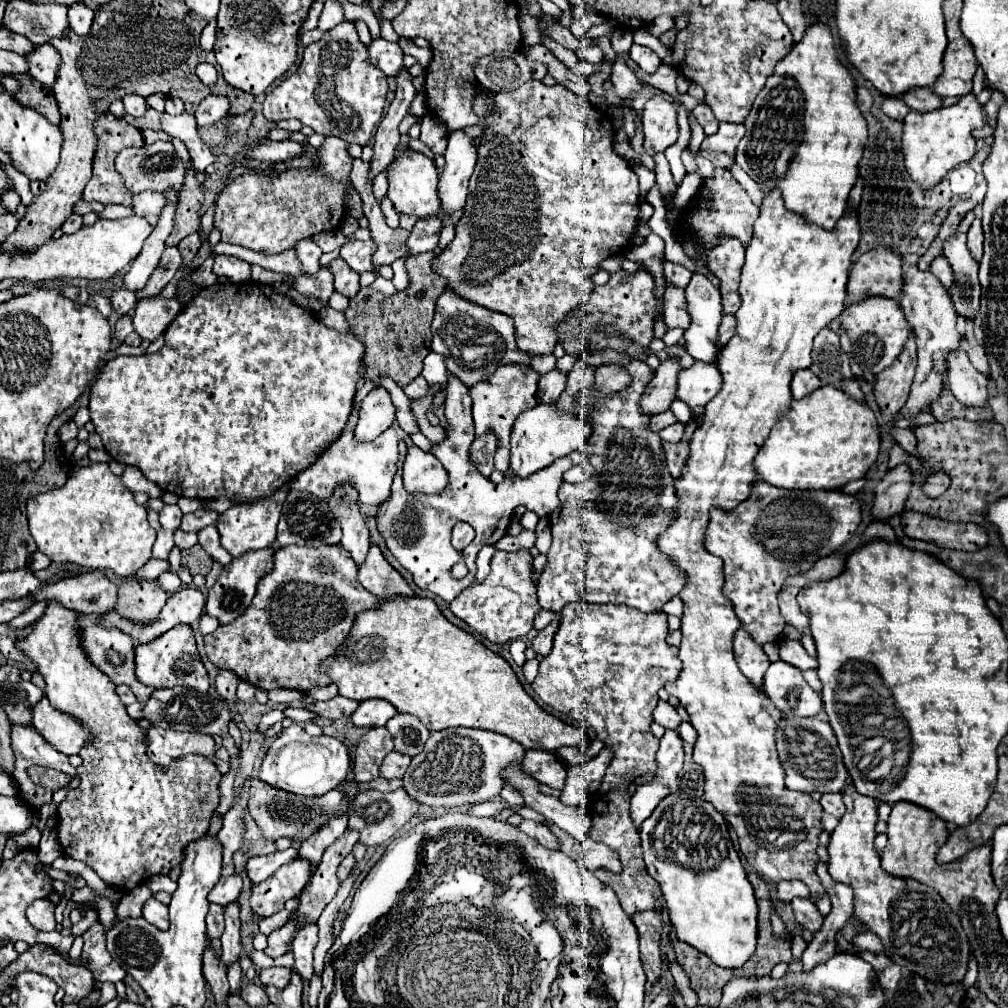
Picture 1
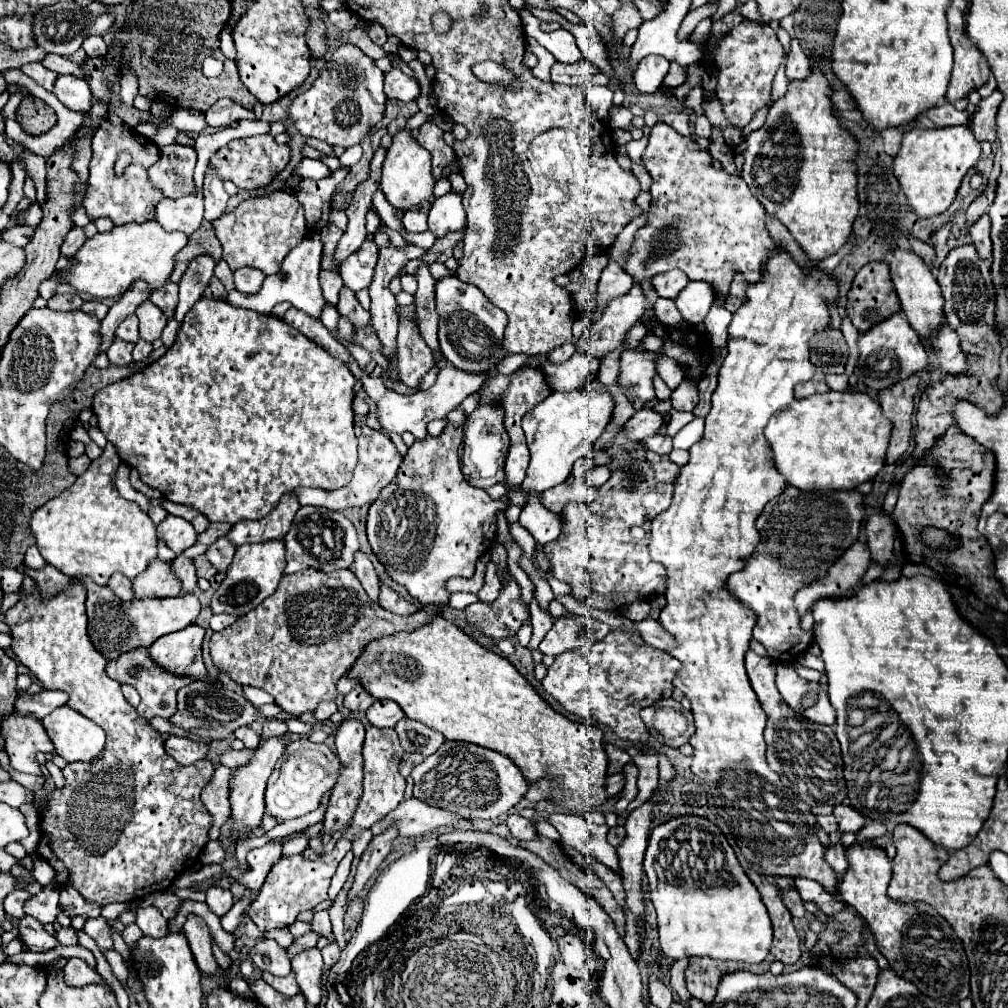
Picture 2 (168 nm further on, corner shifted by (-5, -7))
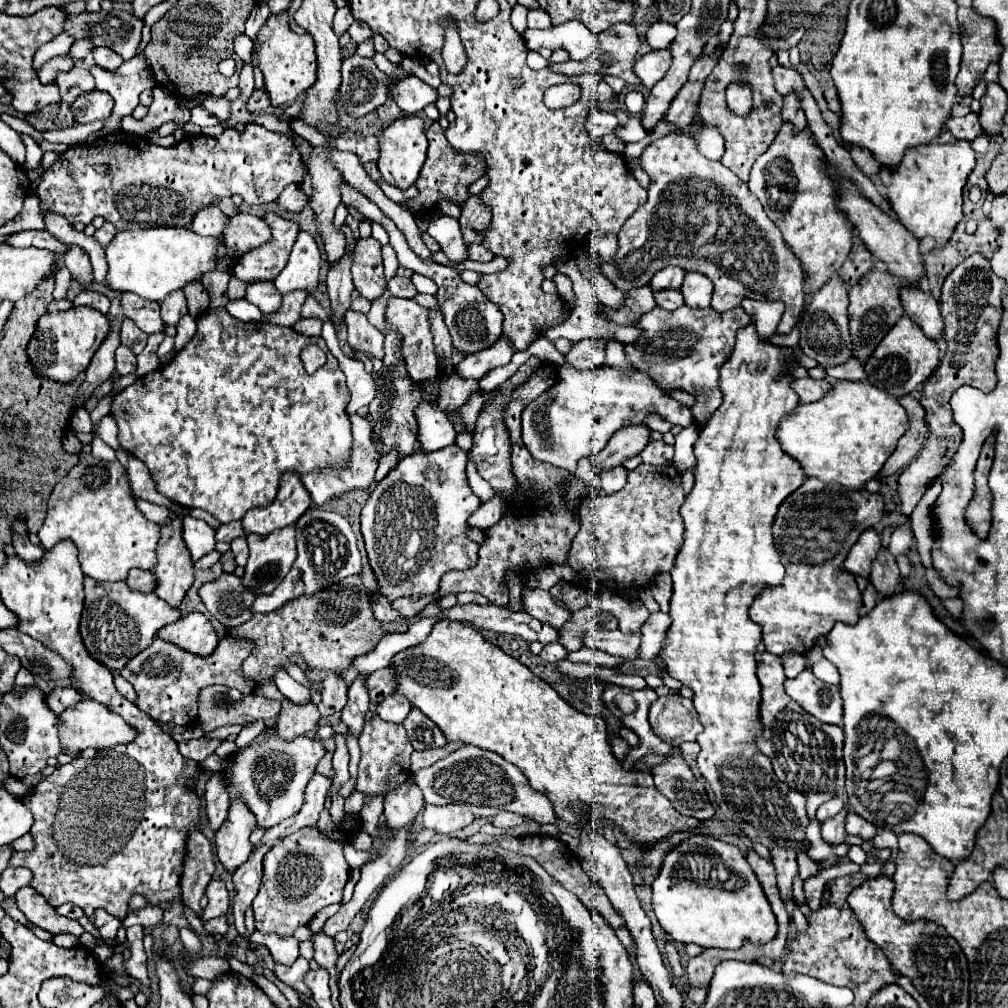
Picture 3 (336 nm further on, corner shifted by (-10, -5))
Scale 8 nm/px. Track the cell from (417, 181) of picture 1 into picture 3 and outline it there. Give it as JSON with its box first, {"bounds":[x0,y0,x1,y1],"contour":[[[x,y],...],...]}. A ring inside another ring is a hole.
{"bounds":[378,115,428,189],"contour":[[[416,115],[410,117],[400,117],[392,125],[388,125],[382,131],[380,137],[380,159],[378,159],[378,169],[382,179],[388,185],[394,185],[398,189],[408,189],[416,183],[424,161],[426,161],[426,151],[428,151],[428,139],[424,135],[424,121]]]}

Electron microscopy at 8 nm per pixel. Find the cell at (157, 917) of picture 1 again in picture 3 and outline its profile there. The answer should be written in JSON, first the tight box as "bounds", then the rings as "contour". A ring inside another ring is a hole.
{"bounds":[122,905,162,927],"contour":[[[148,905],[144,909],[134,909],[126,915],[126,919],[122,921],[124,927],[132,927],[132,925],[142,925],[142,927],[154,927],[162,921],[162,909],[156,905]]]}

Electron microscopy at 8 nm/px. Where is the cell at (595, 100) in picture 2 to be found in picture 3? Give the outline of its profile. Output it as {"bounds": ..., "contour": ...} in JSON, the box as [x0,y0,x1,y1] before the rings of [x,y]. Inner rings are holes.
{"bounds":[586,111,618,139],"contour":[[[592,111],[590,117],[588,117],[588,123],[586,123],[586,129],[590,129],[590,135],[594,135],[596,139],[608,135],[608,133],[614,133],[618,127],[618,119],[614,113],[608,113],[608,111]]]}

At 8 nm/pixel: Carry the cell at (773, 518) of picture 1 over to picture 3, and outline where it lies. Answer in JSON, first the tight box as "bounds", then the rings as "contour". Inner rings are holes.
{"bounds":[750,479,884,655],"contour":[[[806,479],[802,487],[798,487],[792,495],[788,495],[782,505],[778,507],[778,513],[774,517],[772,535],[774,535],[774,547],[782,557],[782,563],[786,567],[786,577],[778,585],[768,585],[764,591],[760,591],[750,605],[750,617],[762,625],[762,643],[766,645],[766,651],[772,655],[784,655],[788,651],[794,653],[808,653],[816,639],[820,635],[826,635],[830,627],[834,627],[836,621],[854,625],[858,623],[858,609],[862,605],[862,593],[856,587],[854,575],[848,575],[848,571],[842,567],[850,547],[858,541],[858,537],[874,527],[884,513],[884,501],[878,493],[870,493],[866,489],[852,491],[838,483],[826,485],[818,479]]]}

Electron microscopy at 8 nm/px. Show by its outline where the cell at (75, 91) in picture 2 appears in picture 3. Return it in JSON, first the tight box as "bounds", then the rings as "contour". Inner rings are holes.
{"bounds":[70,91,112,123],"contour":[[[88,91],[86,95],[78,95],[78,99],[70,105],[74,119],[78,123],[90,123],[96,119],[108,119],[112,111],[112,99],[106,91]]]}

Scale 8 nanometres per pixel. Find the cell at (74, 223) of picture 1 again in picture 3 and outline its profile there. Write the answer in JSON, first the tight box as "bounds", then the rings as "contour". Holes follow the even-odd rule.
{"bounds":[64,245,94,283],"contour":[[[68,245],[66,253],[64,253],[64,265],[70,269],[70,273],[76,281],[80,281],[80,283],[92,283],[94,281],[90,259],[82,247]]]}

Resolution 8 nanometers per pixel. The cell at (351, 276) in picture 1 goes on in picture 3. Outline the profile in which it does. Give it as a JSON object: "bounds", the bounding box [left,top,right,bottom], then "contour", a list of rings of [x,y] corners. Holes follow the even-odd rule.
{"bounds":[344,309,384,359],"contour":[[[348,309],[344,315],[344,321],[348,325],[348,343],[356,351],[370,353],[378,359],[384,357],[384,333],[376,329],[364,313],[358,313],[354,309]]]}

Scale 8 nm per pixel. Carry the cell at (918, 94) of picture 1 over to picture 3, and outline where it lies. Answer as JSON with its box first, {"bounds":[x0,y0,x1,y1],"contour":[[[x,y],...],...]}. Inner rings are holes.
{"bounds":[946,113,982,139],"contour":[[[968,113],[964,117],[954,117],[950,115],[946,119],[946,129],[956,137],[956,139],[976,139],[978,135],[982,135],[982,127],[978,123],[978,115],[976,113]]]}

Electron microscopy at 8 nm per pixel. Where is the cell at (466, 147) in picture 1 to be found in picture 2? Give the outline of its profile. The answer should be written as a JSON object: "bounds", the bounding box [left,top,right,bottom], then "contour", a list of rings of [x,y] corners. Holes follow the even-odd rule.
{"bounds":[429,193,465,237],"contour":[[[447,193],[435,199],[429,211],[429,231],[435,237],[443,237],[459,229],[465,229],[465,209],[461,203],[461,195]]]}

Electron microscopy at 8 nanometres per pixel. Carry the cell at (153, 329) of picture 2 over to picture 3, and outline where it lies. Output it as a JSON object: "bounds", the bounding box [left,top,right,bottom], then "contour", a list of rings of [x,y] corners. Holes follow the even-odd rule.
{"bounds":[122,293,164,335],"contour":[[[122,293],[122,307],[124,307],[124,315],[132,319],[144,333],[152,335],[164,331],[158,303],[142,299],[134,293]]]}

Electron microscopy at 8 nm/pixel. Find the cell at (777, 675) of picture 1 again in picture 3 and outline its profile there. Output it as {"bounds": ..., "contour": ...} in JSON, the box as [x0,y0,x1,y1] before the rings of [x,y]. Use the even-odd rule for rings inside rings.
{"bounds":[784,669,842,723],"contour":[[[810,669],[794,679],[784,681],[786,693],[800,703],[804,711],[814,715],[822,723],[842,723],[842,699],[836,685],[828,685],[814,677]]]}

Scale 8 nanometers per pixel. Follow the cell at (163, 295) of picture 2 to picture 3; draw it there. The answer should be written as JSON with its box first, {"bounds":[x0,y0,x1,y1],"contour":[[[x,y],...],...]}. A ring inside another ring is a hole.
{"bounds":[160,289,188,325],"contour":[[[182,289],[172,291],[172,293],[160,303],[160,309],[162,309],[162,319],[164,319],[164,323],[176,325],[178,319],[188,311],[188,309],[186,309],[184,291],[182,291]]]}

